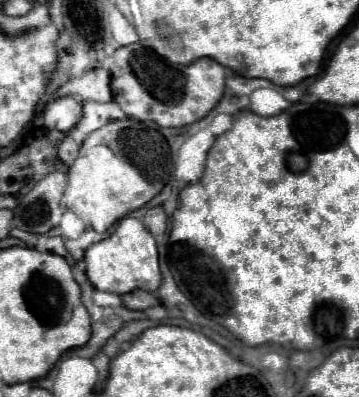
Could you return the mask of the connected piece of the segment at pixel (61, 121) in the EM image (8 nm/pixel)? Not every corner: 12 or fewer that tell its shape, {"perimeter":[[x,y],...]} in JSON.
{"perimeter":[[74,97],[50,99],[44,127],[68,133],[82,117]]}

